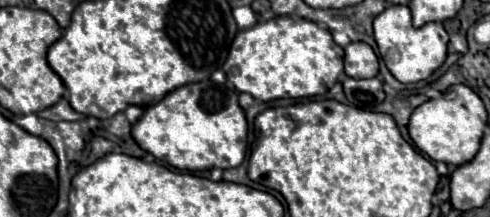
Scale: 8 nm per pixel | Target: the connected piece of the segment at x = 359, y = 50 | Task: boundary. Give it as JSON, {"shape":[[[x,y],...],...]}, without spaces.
{"shape":[[[350,42],[344,56],[344,72],[350,78],[374,78],[378,74],[378,56],[364,42]]]}

